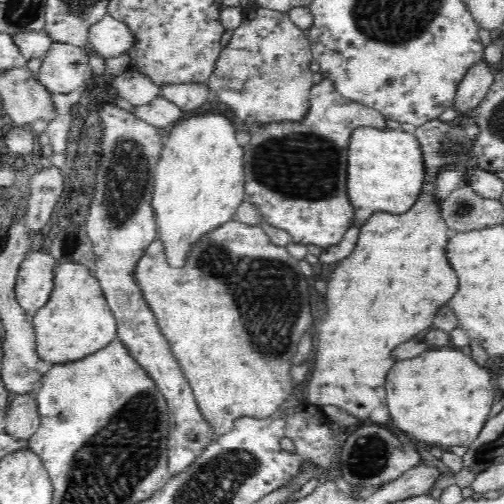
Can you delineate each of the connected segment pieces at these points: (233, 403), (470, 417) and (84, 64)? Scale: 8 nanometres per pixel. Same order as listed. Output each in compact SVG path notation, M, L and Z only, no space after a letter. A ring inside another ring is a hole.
M236 218L220 223L217 227L206 231L185 254L184 264L180 268L170 266L164 248L164 241L160 237L154 237L143 250L143 253L137 258L136 266L131 271L131 278L135 282L135 286L139 288L139 294L150 309L151 314L155 318L155 324L160 329L162 336L166 339L167 345L170 347L171 353L178 361L183 375L187 378L197 407L206 419L206 422L211 426L214 433L223 435L226 434L232 427L235 418L238 417L254 417L264 418L277 411L286 400L292 396L298 395L299 388L290 375L290 368L293 365L292 360L296 355L296 344L300 340L300 334L306 332L310 328L310 322L314 320L312 304L310 304L310 294L308 294L308 282L304 280L304 275L298 270L299 261L292 257L286 250L286 247L274 244L270 237L265 233L265 230L258 225L247 225ZM264 294L268 294L268 314L250 314L250 312L258 312L260 304L260 296L264 298Z
M426 345L426 349L413 357L396 359L386 371L383 382L389 427L408 432L411 439L423 441L430 446L467 446L477 437L479 430L488 420L493 405L496 390L489 380L489 374L489 368L476 363L467 350L451 349L446 345Z
M53 43L42 57L35 77L48 92L68 94L78 90L92 76L89 61L82 47Z

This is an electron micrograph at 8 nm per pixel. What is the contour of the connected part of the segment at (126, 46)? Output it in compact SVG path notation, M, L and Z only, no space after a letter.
M110 15L103 16L89 28L89 45L104 59L116 58L130 51L137 42L136 33L122 20Z

